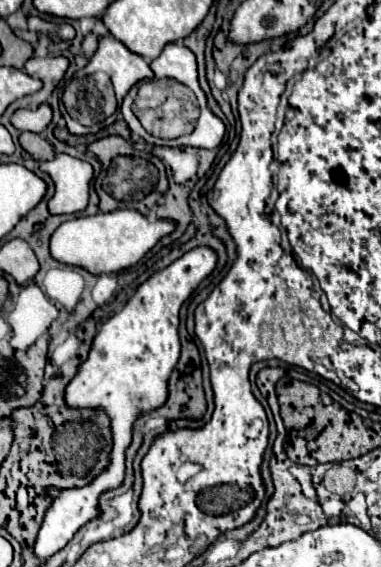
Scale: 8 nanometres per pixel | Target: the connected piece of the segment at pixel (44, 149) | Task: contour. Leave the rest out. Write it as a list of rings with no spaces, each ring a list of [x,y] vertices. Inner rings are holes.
[[[24,131],[20,137],[18,137],[20,145],[24,151],[28,151],[36,161],[48,161],[54,157],[54,151],[50,147],[50,143],[46,139],[42,139],[40,135],[36,133],[30,133],[30,131]]]

